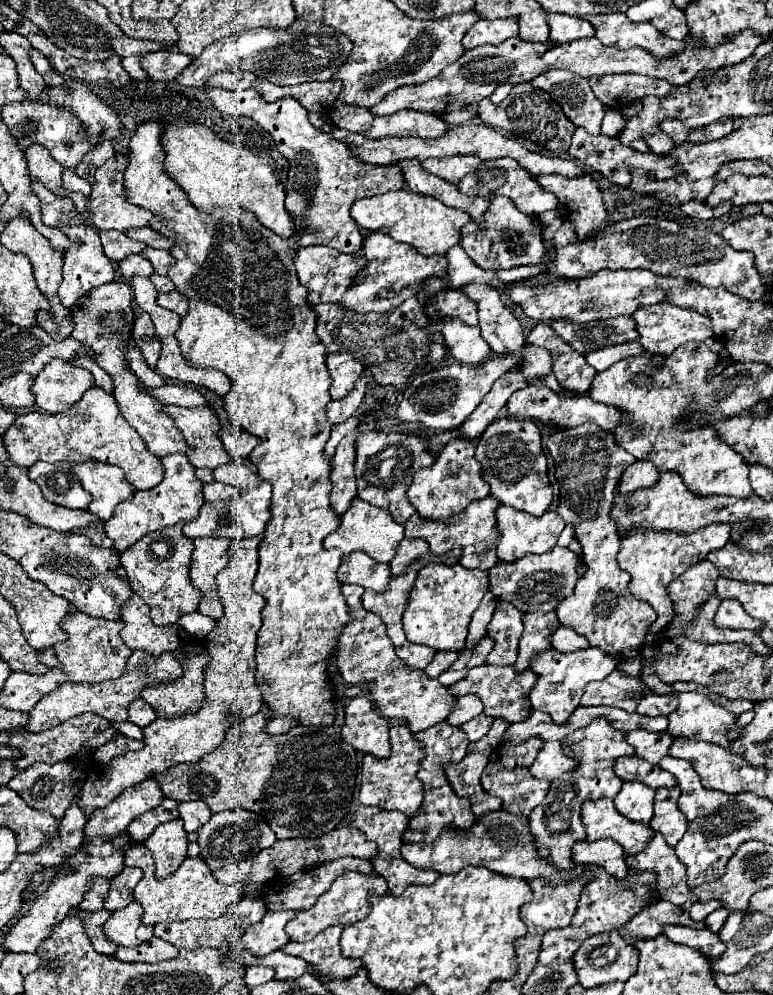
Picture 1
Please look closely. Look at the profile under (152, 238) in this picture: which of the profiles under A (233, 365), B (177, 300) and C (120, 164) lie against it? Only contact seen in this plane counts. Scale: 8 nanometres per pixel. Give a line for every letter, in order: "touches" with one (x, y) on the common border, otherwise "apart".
A: touches (164, 236)
B: apart
C: touches (135, 227)

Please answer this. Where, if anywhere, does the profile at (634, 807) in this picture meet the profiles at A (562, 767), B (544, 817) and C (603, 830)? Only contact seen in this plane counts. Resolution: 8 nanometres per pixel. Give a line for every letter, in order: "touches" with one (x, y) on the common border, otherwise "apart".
A: apart
B: touches (619, 790)
C: touches (625, 816)

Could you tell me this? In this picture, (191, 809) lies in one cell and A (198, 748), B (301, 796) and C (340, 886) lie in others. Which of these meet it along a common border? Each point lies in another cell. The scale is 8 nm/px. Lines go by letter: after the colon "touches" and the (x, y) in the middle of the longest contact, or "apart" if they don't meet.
A: apart
B: touches (199, 800)
C: apart

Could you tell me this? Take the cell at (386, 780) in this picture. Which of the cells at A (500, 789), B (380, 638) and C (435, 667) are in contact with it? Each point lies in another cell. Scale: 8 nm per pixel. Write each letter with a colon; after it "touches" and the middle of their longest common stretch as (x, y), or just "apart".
A: apart
B: touches (410, 729)
C: apart

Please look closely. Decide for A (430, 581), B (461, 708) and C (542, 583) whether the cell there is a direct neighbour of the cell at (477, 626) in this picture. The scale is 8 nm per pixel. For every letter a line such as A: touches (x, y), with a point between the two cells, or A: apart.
A: touches (472, 617)
B: apart
C: touches (493, 595)

